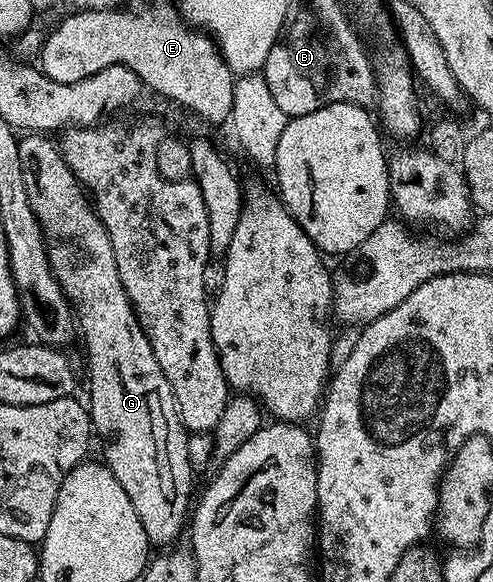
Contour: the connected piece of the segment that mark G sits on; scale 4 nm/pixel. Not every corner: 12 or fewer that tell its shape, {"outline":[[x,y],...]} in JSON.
{"outline":[[18,138],[86,345],[104,465],[150,543],[188,522],[188,432],[59,143]]}

